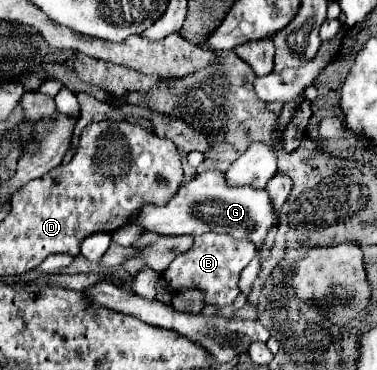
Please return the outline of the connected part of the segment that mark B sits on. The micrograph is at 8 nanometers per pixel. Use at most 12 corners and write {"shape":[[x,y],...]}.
{"shape":[[206,233],[162,279],[200,289],[206,305],[232,305],[256,245]]}

